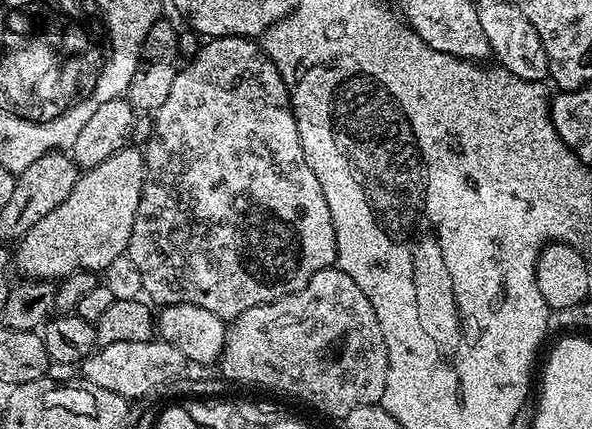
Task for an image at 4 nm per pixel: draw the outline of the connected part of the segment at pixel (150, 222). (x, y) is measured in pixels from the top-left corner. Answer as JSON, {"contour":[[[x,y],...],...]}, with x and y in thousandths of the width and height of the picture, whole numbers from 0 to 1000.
{"contour":[[[409,82],[353,89],[338,117],[306,154],[301,179],[294,179],[294,198],[287,205],[287,226],[274,235],[258,277],[264,280],[257,287],[257,317],[252,319],[250,336],[242,336],[240,343],[243,438],[233,469],[226,534],[220,543],[213,587],[213,604],[223,611],[218,613],[221,629],[238,639],[242,685],[258,709],[270,716],[285,716],[296,706],[341,711],[341,720],[355,720],[355,730],[372,744],[390,748],[416,730],[416,720],[429,720],[429,711],[470,702],[490,683],[503,683],[503,674],[515,669],[524,646],[530,646],[530,636],[566,615],[568,545],[564,515],[557,506],[557,478],[551,478],[544,431],[537,431],[537,413],[530,413],[530,394],[524,394],[510,357],[510,329],[503,319],[503,291],[483,198],[438,98]]]}

